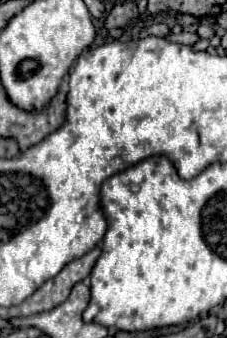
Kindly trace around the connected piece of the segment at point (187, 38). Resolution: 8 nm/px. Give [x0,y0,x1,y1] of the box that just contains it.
[167,31,201,47]

